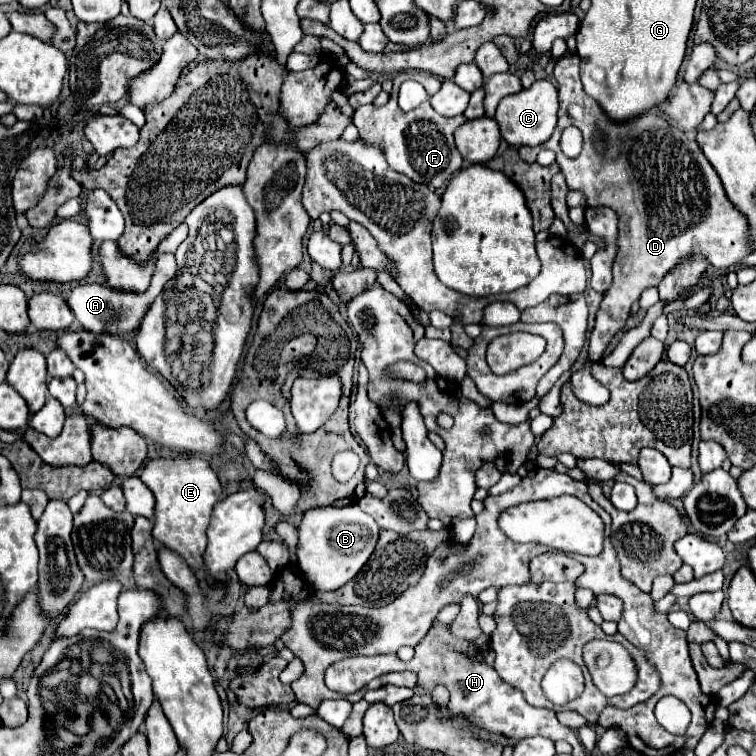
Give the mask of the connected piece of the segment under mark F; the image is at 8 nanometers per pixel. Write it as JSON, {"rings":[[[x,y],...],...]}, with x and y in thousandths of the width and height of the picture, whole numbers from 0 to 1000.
{"rings":[[[530,94],[520,104],[520,120],[517,120],[515,136],[507,139],[507,142],[480,139],[480,142],[470,144],[467,163],[475,171],[478,184],[485,184],[485,189],[501,189],[501,192],[507,192],[507,202],[512,205],[512,216],[515,216],[515,221],[520,226],[528,226],[528,229],[538,231],[549,242],[560,242],[560,245],[565,245],[570,250],[581,250],[612,218],[612,208],[607,205],[607,200],[602,194],[599,176],[618,157],[615,157],[615,152],[604,152],[604,155],[597,155],[597,157],[586,155],[586,152],[581,152],[581,149],[573,147],[573,142],[570,142],[567,134],[557,136],[546,147],[538,147],[538,149],[530,147],[530,142],[525,136],[525,123],[528,123],[528,112],[533,107],[538,107],[538,104],[554,107],[567,126],[578,123],[581,115],[583,115],[583,104],[578,99],[560,97],[560,94]]]}

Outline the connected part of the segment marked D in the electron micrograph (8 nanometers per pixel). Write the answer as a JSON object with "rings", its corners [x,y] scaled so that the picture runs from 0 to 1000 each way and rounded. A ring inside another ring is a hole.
{"rings":[[[750,70],[737,78],[731,99],[739,120],[739,163],[734,176],[713,193],[687,194],[687,205],[702,216],[716,197],[731,197],[753,250],[771,253],[776,271],[803,271],[819,287],[811,374],[790,411],[787,433],[779,446],[779,478],[755,499],[755,517],[766,530],[798,536],[806,530],[806,515],[782,496],[782,483],[798,475],[798,464],[811,443],[827,433],[832,409],[845,396],[848,385],[866,380],[877,364],[882,364],[885,353],[901,348],[914,332],[930,335],[940,351],[959,356],[999,335],[999,329],[991,321],[993,303],[988,287],[959,258],[946,224],[919,189],[919,176],[906,176],[866,149],[848,152],[821,165],[808,163],[795,142],[771,120],[763,70]],[[753,165],[766,168],[774,184],[763,210],[747,208],[739,197],[742,173]],[[790,173],[800,187],[803,200],[798,202],[784,192]]]}

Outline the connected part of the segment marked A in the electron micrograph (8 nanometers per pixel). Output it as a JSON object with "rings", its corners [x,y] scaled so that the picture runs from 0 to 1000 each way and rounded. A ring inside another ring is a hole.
{"rings":[[[213,335],[210,348],[205,348],[205,361],[200,366],[200,377],[189,390],[147,385],[142,377],[102,377],[99,382],[94,382],[89,388],[89,401],[91,401],[94,411],[97,411],[97,417],[104,422],[107,433],[112,433],[112,435],[118,435],[123,440],[136,440],[136,438],[152,440],[152,443],[168,440],[168,446],[171,446],[171,443],[176,443],[179,433],[184,430],[184,422],[192,417],[200,398],[213,388],[218,374],[231,366],[231,361],[234,361],[231,337],[229,335]]]}

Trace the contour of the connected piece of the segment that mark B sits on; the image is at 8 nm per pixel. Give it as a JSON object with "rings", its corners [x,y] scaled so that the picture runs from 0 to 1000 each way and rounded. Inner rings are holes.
{"rings":[[[472,668],[417,671],[401,681],[393,702],[396,755],[419,782],[438,782],[459,771],[491,737],[496,718],[501,713],[501,697],[496,687],[480,679]]]}

